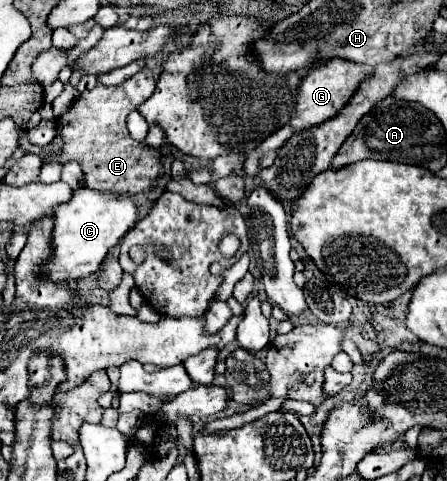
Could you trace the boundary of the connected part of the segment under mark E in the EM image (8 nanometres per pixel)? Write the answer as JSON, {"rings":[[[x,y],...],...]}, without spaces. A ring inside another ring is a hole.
{"rings":[[[146,66],[120,86],[96,84],[94,90],[84,92],[74,106],[58,118],[58,132],[64,136],[62,160],[82,162],[84,186],[92,190],[114,190],[114,194],[138,194],[150,190],[164,172],[162,154],[150,150],[146,144],[130,138],[126,130],[128,114],[148,100],[156,88],[152,70]]]}

